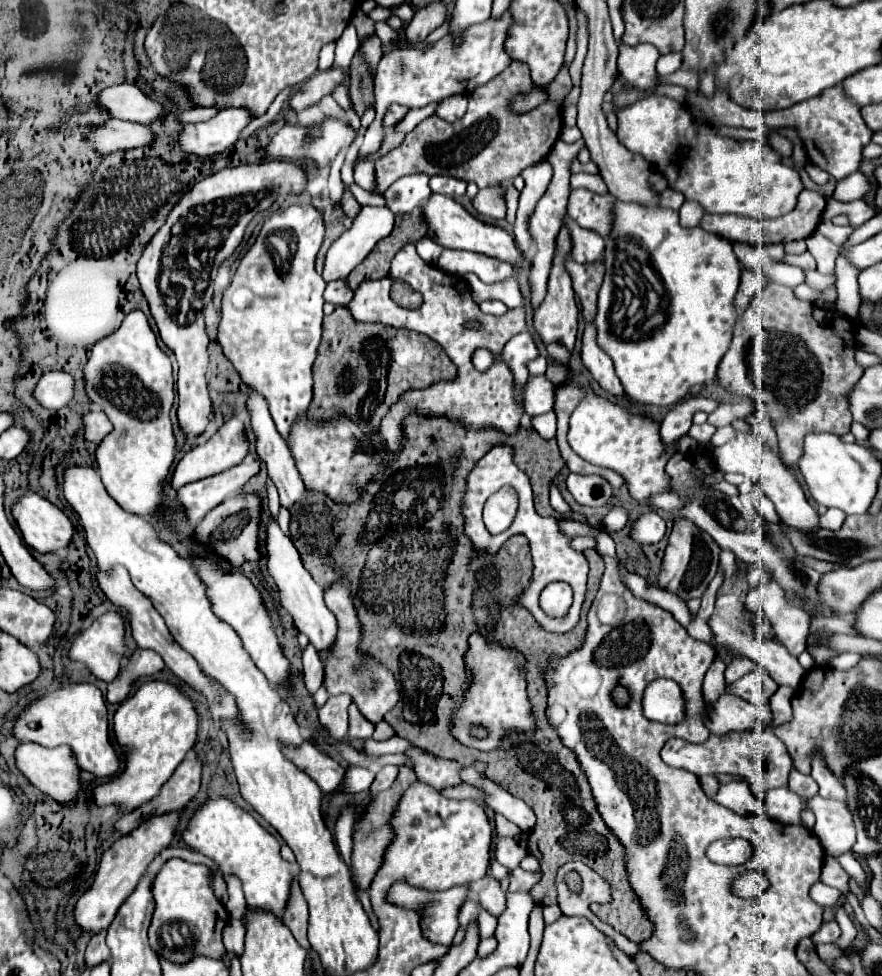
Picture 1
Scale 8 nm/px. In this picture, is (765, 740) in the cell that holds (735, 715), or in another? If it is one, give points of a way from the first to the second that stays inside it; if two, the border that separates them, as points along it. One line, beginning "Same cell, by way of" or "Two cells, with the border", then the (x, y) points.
Two cells, with the border (712, 733), (718, 735), (731, 732), (750, 733), (752, 731), (761, 731), (762, 729), (769, 728)

